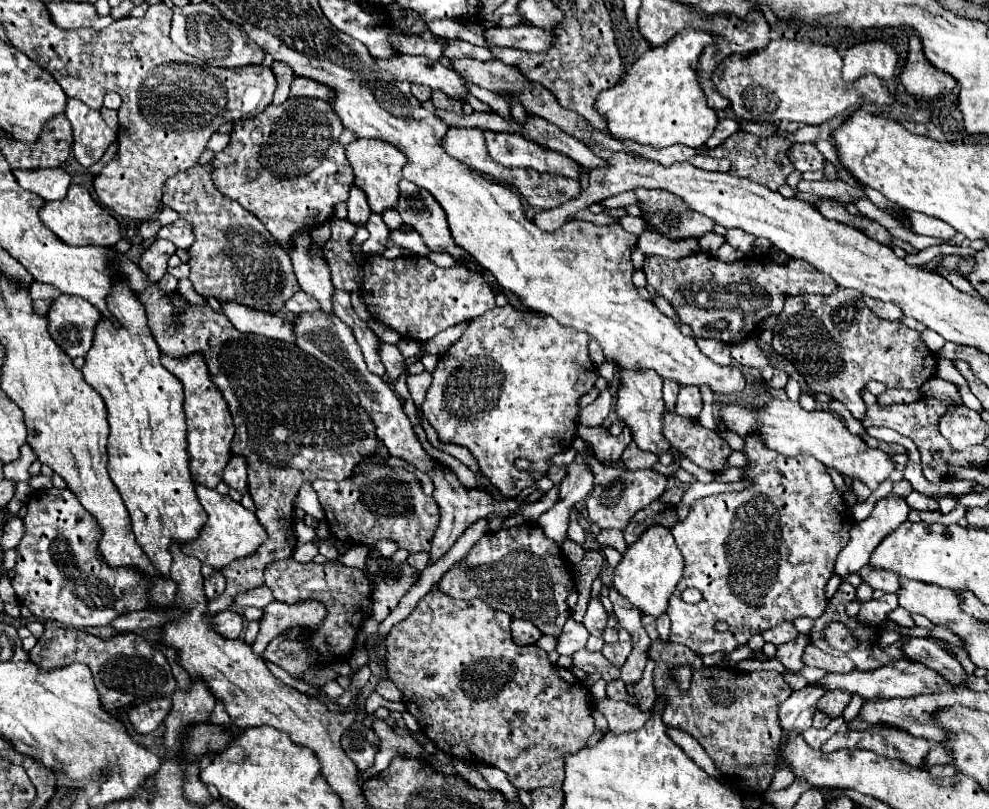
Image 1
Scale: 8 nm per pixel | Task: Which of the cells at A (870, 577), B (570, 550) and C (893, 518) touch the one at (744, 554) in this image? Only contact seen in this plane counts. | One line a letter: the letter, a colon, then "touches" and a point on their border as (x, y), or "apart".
A: apart
B: apart
C: touches (844, 546)

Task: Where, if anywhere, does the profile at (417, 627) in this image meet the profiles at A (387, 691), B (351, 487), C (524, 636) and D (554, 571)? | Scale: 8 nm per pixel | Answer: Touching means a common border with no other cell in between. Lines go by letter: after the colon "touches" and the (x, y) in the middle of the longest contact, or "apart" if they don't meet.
A: touches (397, 688)
B: apart
C: touches (513, 639)
D: touches (474, 598)

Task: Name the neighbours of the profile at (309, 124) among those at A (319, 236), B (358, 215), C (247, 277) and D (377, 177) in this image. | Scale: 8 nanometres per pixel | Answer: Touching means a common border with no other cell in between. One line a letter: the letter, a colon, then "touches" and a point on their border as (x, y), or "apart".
A: touches (320, 224)
B: touches (349, 191)
C: touches (245, 209)
D: touches (349, 164)

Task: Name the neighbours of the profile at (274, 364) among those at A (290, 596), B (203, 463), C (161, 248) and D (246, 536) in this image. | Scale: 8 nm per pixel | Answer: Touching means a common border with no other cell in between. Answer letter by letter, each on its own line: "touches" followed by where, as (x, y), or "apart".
A: touches (271, 563)
B: touches (214, 385)
C: touches (145, 274)
D: touches (257, 547)

